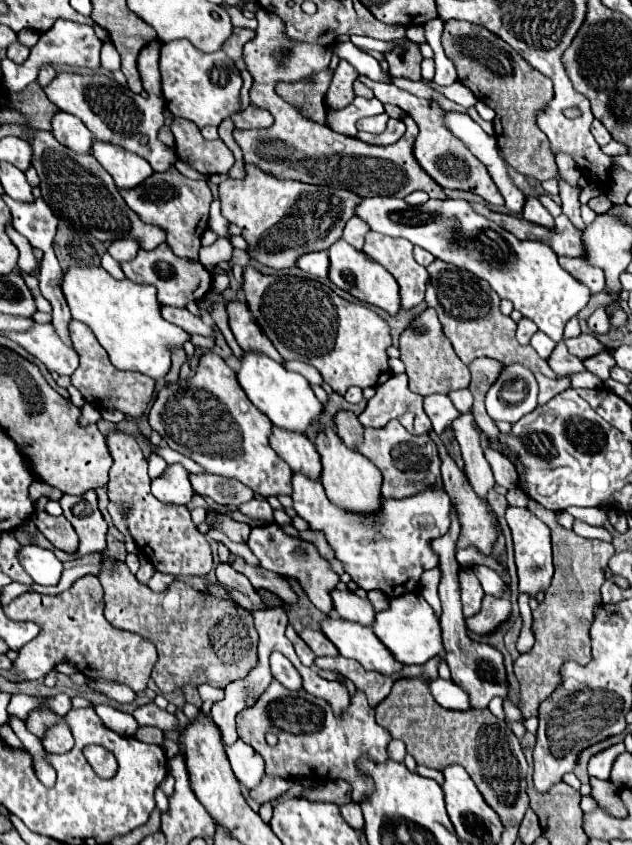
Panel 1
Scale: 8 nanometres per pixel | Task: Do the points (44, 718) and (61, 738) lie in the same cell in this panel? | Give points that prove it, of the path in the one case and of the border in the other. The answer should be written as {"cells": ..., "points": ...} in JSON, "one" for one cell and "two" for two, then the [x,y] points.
{"cells":"two","points":[[42,740],[48,729],[54,727],[61,719]]}

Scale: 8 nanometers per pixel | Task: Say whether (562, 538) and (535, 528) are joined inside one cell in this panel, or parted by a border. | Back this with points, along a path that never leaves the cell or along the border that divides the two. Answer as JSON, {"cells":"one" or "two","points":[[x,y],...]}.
{"cells":"two","points":[[527,508],[550,529],[554,575],[551,586],[544,592]]}

